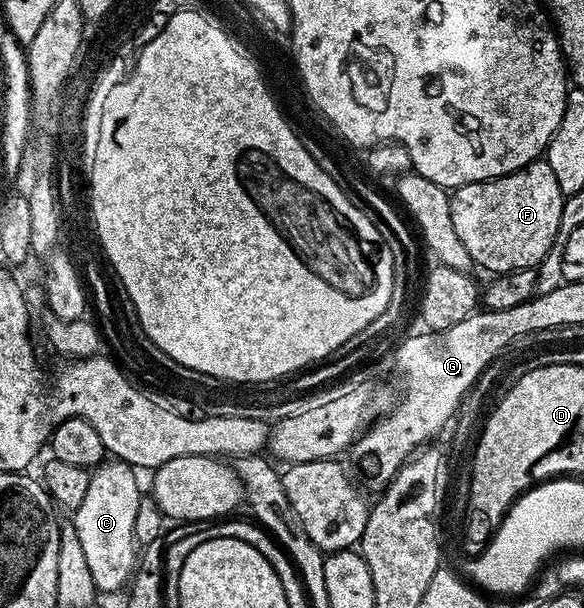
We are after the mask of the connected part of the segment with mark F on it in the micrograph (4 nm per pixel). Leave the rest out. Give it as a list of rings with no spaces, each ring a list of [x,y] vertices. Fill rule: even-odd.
[[[539,159],[495,181],[477,181],[453,190],[452,227],[456,227],[471,262],[483,265],[487,274],[537,269],[556,239],[563,200],[552,167]]]

